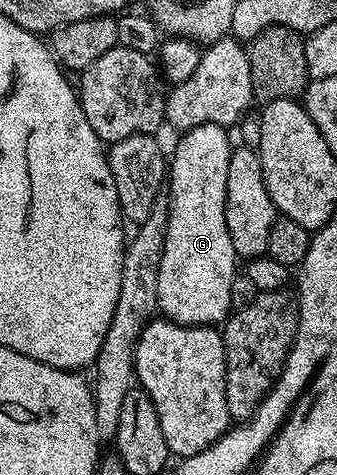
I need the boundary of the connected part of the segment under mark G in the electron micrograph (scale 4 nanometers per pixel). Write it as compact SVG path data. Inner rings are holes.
M200 124L185 131L168 158L168 189L170 215L163 255L160 256L158 307L165 317L182 326L212 326L225 323L232 307L232 280L236 277L234 265L240 262L228 236L226 219L226 189L228 188L228 160L232 141L225 129L216 124Z

